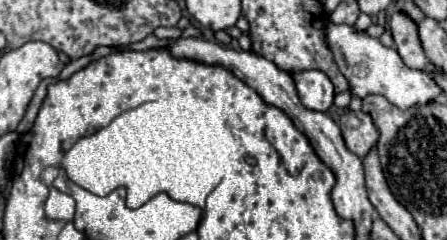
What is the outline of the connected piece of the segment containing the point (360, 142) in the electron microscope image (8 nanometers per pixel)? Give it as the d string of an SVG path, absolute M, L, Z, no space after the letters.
M347 111L341 121L341 131L343 131L343 139L349 147L349 151L353 151L357 157L365 157L369 153L371 147L377 145L377 129L371 121L371 117L363 111Z

